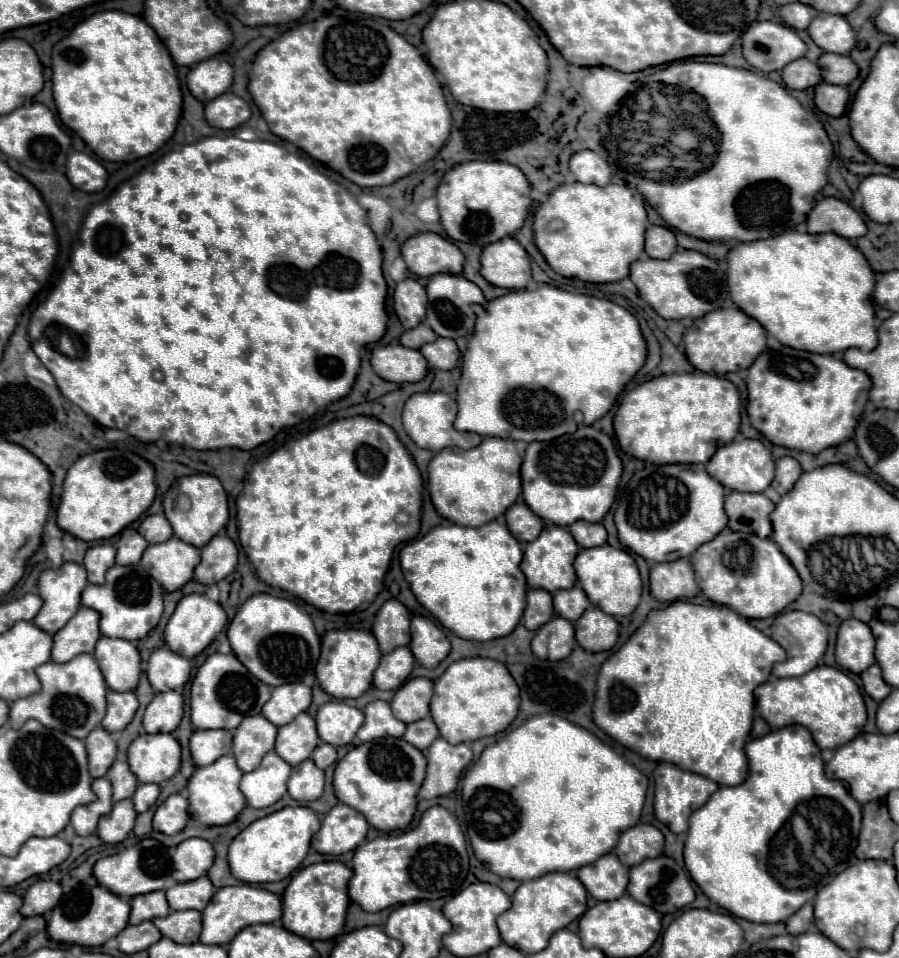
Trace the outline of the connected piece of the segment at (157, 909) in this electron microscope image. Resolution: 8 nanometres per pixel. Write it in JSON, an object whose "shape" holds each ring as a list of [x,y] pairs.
{"shape":[[[153,891],[149,895],[137,895],[131,899],[131,917],[129,923],[141,923],[145,919],[169,915],[169,903],[163,891]]]}

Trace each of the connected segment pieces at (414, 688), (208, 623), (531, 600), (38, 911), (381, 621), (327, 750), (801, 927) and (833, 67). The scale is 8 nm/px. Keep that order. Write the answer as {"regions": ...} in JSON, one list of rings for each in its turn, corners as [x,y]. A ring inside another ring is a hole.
{"regions":[[[[425,677],[405,681],[391,699],[391,709],[403,723],[413,723],[429,717],[429,701],[433,697],[433,683]]],[[[185,595],[177,603],[177,609],[165,627],[165,643],[171,651],[191,659],[199,655],[215,639],[215,635],[223,631],[225,625],[227,625],[227,615],[219,603],[207,599],[205,595]]],[[[529,589],[527,591],[527,609],[523,613],[523,625],[527,629],[537,629],[553,617],[553,597],[549,591]]],[[[39,879],[27,889],[27,893],[23,897],[21,915],[25,915],[25,917],[43,915],[43,913],[51,911],[59,899],[61,899],[61,885],[51,879]]],[[[389,599],[377,613],[373,623],[373,635],[381,653],[393,651],[409,643],[409,619],[411,613],[397,599]]],[[[321,743],[317,745],[317,749],[313,751],[311,759],[317,763],[317,767],[321,769],[327,769],[329,765],[333,765],[337,761],[337,751],[333,745],[327,745],[327,743]]],[[[811,903],[803,905],[799,911],[795,911],[795,913],[785,921],[787,933],[791,933],[791,935],[799,935],[799,933],[811,931],[811,929],[813,929],[813,923],[815,923],[815,919],[813,919],[813,905],[811,905]]],[[[823,53],[819,57],[817,65],[821,67],[823,81],[833,83],[833,85],[849,85],[859,73],[859,69],[851,61],[851,57],[837,55],[837,53]]]]}

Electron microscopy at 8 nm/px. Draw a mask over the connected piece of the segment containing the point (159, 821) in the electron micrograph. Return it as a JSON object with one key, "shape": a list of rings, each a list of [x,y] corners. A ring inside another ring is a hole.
{"shape":[[[175,793],[175,795],[169,795],[155,811],[153,815],[153,829],[161,831],[161,833],[167,833],[167,835],[175,835],[179,833],[187,821],[189,821],[189,815],[187,815],[187,799],[183,793]]]}

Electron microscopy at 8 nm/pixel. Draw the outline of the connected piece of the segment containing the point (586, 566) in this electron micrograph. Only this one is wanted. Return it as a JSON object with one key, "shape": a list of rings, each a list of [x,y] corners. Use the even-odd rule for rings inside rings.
{"shape":[[[607,543],[601,547],[581,549],[581,553],[575,559],[575,571],[579,585],[589,595],[589,601],[595,607],[601,607],[601,611],[609,615],[631,615],[639,605],[641,577],[635,559],[627,551],[615,549]]]}

